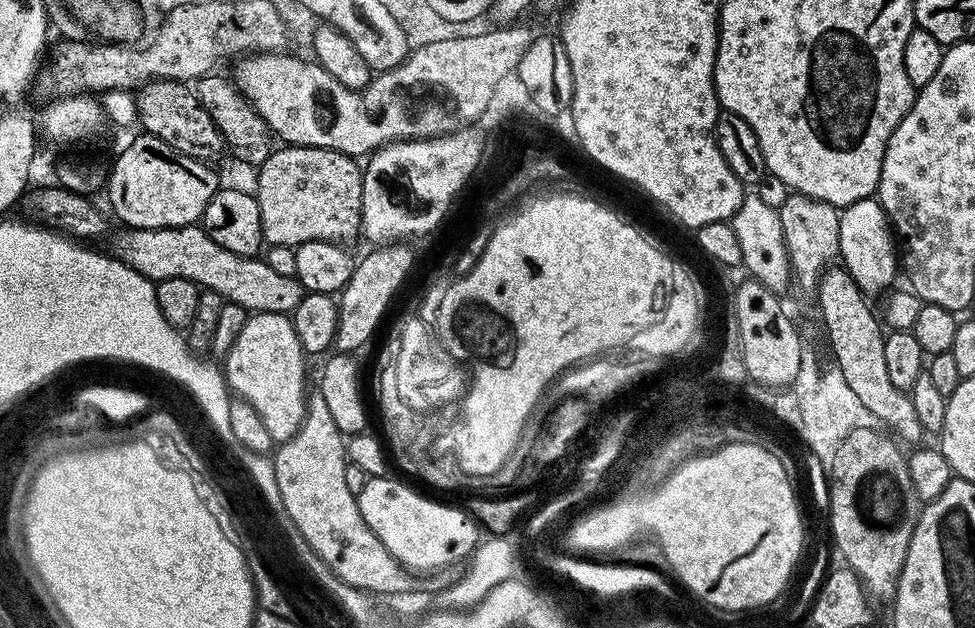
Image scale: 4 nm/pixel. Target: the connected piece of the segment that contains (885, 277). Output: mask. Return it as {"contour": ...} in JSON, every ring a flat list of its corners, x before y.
{"contour":[[873,197,852,203,843,209,839,220,840,260,843,267,854,278,857,286,865,294,874,294,886,289,898,272,898,250,890,222,879,201]]}

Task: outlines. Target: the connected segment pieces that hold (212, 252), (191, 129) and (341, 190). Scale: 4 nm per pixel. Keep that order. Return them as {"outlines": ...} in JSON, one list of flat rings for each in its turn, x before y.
{"outlines":[[[201,225,166,228,122,228,111,253,148,280,160,283,172,277,192,280,201,288,212,289,227,303,240,305,249,312,291,315,304,297,304,287,295,276,279,274,263,259,234,254,214,242]],[[151,80,141,85,135,93,138,112,137,123,147,135,162,139,184,156,194,157,205,162,216,157,225,149,215,122,207,114,195,93,181,81]],[[285,145,273,149,273,152,257,169,258,178,254,195,259,204,262,217,260,225,267,245,290,245,296,247,308,241,330,241,339,244,351,244,362,232,362,182,363,169,359,161,342,154,340,151,324,147,298,147]]]}

